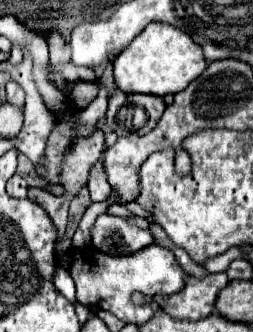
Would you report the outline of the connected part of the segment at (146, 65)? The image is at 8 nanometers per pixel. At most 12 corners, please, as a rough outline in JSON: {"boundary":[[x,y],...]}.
{"boundary":[[154,22],[114,60],[116,88],[162,98],[206,60],[188,34]]}

